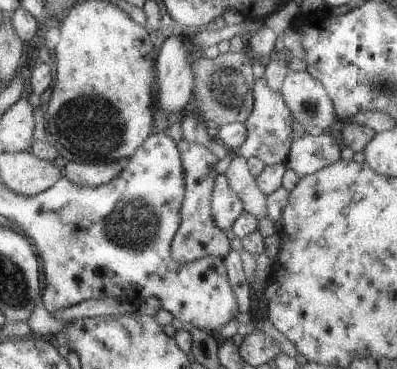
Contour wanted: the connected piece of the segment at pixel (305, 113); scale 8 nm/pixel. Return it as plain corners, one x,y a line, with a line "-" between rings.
290,71
281,88
293,120
304,128
320,128
327,132
336,120
334,103
324,88
308,71

